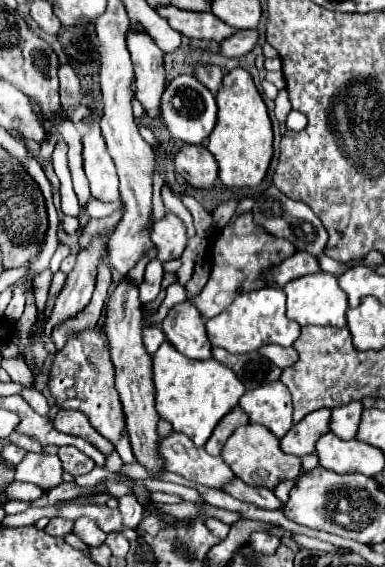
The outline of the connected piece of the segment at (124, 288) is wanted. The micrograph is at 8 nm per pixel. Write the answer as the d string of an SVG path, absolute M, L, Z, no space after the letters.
M122 282L108 300L106 312L106 334L110 338L110 358L114 364L114 380L116 390L120 394L120 402L126 416L126 428L130 434L132 450L136 460L150 468L154 474L162 472L158 468L158 460L154 460L154 442L158 442L156 422L160 420L156 412L156 390L152 382L152 356L146 352L142 344L142 304L138 300L138 288Z

